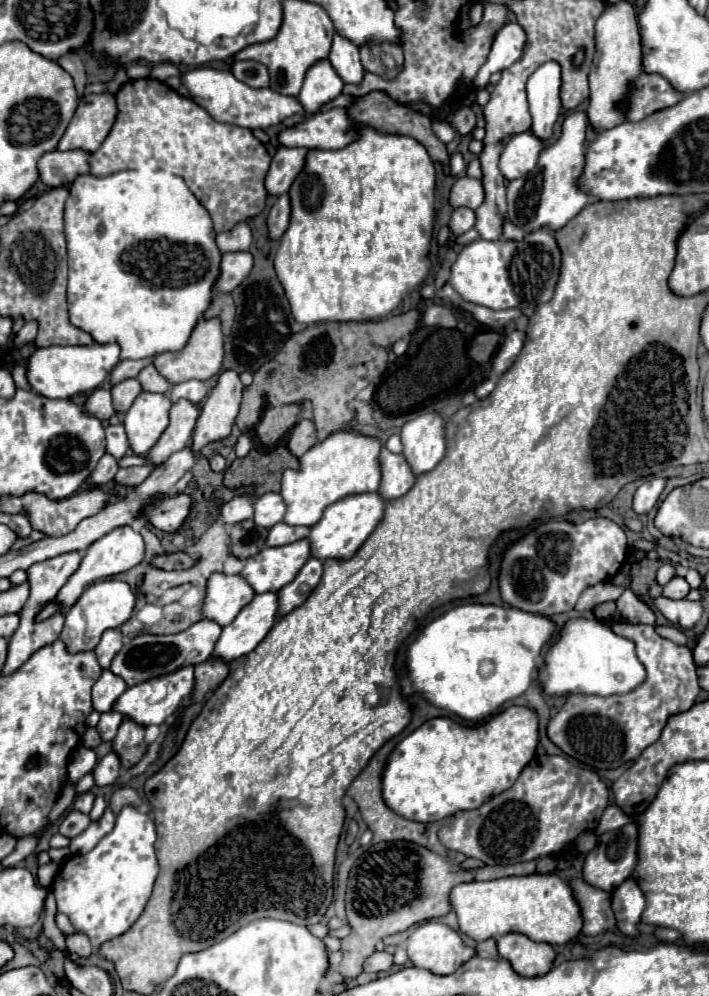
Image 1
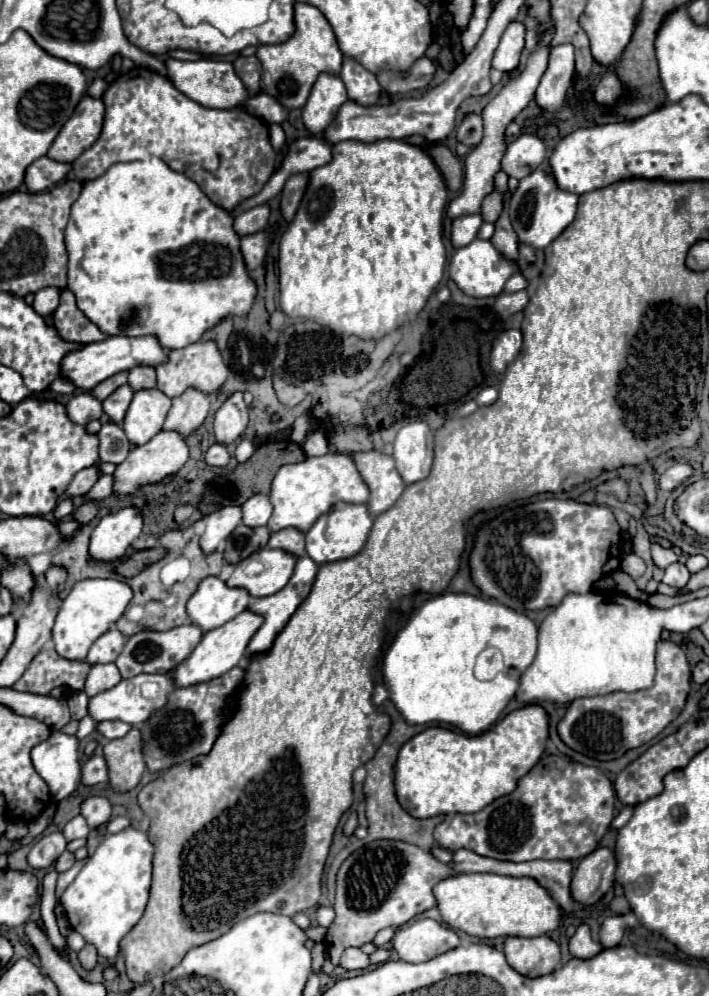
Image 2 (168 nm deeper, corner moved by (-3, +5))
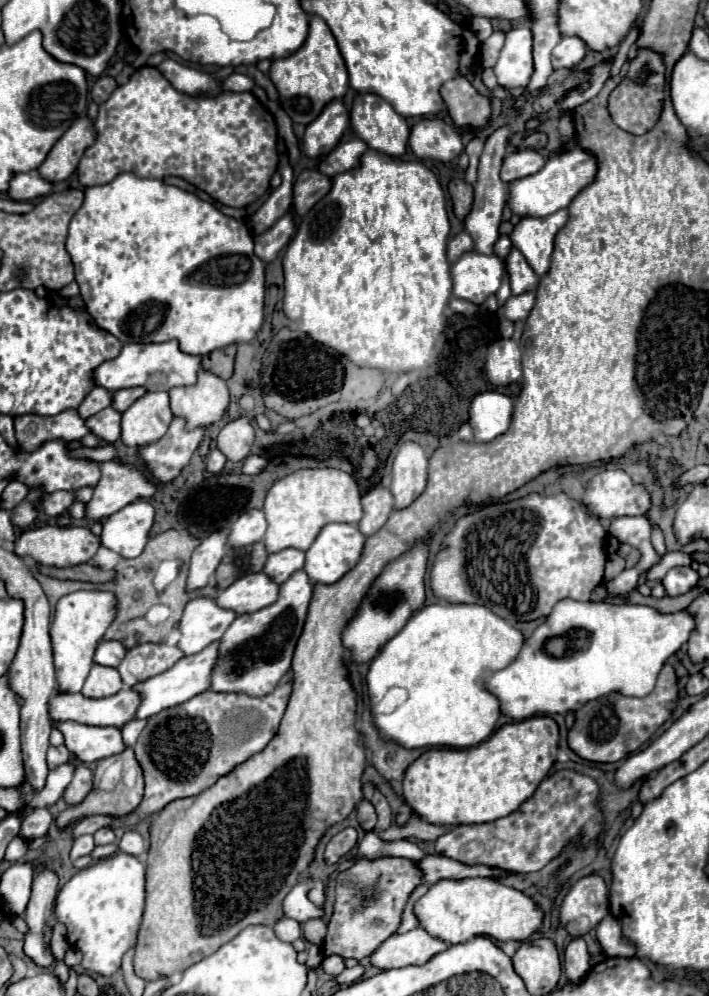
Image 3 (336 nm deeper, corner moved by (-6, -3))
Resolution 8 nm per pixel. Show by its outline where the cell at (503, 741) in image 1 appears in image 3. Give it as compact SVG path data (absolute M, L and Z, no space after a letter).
M532 716L498 728L482 744L456 750L432 748L410 764L404 774L406 804L432 824L480 824L514 812L528 800L552 768L558 752L558 724L550 716Z

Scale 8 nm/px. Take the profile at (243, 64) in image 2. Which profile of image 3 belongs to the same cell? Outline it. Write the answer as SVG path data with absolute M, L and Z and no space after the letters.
M230 74L226 80L224 80L224 90L230 90L230 92L254 92L254 80L246 74Z

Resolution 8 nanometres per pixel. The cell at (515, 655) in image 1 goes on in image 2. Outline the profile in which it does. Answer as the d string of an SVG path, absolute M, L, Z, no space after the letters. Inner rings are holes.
M439 594L423 602L407 620L407 624L395 634L391 646L385 650L381 672L383 684L389 692L389 700L401 712L403 720L415 724L449 724L465 734L481 734L491 728L509 700L515 696L519 674L531 664L537 652L537 626L521 612L507 608L489 598L469 594ZM485 648L497 648L503 654L505 672L499 672L493 680L479 682L473 676L475 658Z

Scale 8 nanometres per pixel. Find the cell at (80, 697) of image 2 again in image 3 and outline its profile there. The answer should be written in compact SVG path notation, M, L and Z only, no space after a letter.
M80 590L66 594L58 600L54 620L50 626L50 638L54 648L54 666L56 666L56 678L58 688L64 692L80 692L84 680L92 668L92 656L96 652L98 642L102 640L104 632L112 624L118 612L118 600L112 592L100 592L100 590Z

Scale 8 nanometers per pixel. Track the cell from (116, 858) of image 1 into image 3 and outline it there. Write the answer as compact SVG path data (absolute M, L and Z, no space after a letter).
M116 852L112 858L80 870L56 900L56 920L68 928L68 942L82 950L82 968L90 974L112 976L120 970L122 956L134 946L144 910L144 864L130 854Z

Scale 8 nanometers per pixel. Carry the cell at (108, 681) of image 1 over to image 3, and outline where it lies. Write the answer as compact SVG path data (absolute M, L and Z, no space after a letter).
M94 664L84 682L82 694L86 698L106 698L106 696L120 692L122 688L124 688L124 682L116 668L106 668L106 666Z

